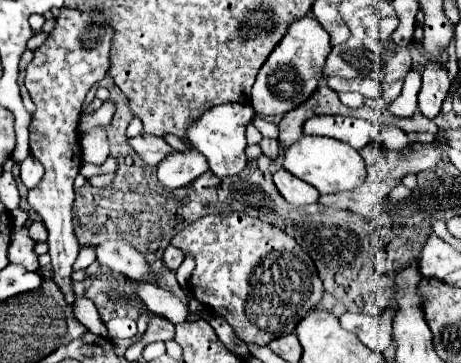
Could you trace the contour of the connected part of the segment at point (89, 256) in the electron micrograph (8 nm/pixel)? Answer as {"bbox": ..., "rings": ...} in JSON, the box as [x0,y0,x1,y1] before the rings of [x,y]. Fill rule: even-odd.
{"bbox":[72,245,95,269],"rings":[[[95,245],[81,247],[72,269],[85,269],[91,261],[95,261]]]}

